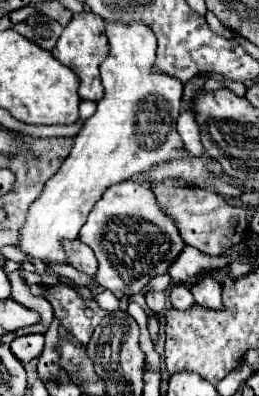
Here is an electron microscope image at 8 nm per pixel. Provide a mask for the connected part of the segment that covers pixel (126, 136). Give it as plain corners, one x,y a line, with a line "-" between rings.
106,21
106,35
110,41
110,55
100,65
106,95
98,101
96,113
74,137
74,147
58,173
30,205
28,219
20,229
22,243
18,249
40,261
66,263
62,241
78,237
94,203
110,185
132,179
162,159
178,159
178,155
186,155
184,143
176,131
182,83
168,75
152,73
156,37
150,27
142,23
122,25

